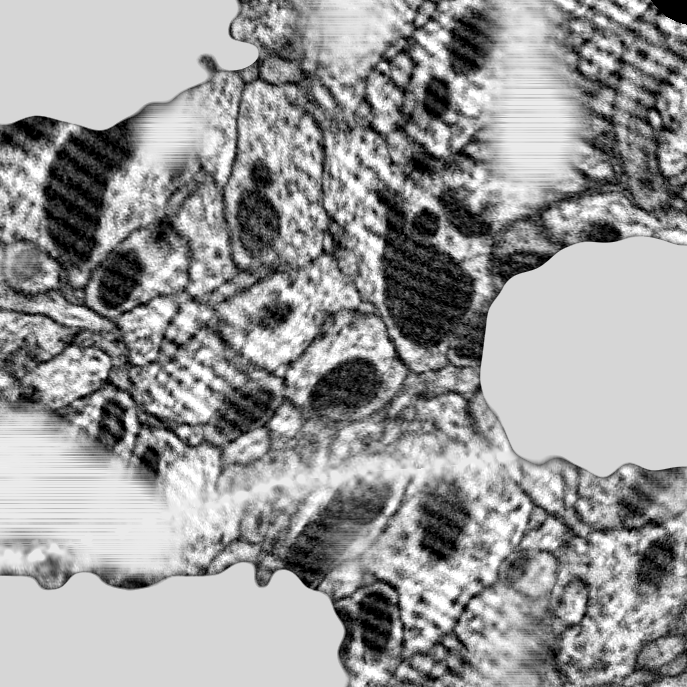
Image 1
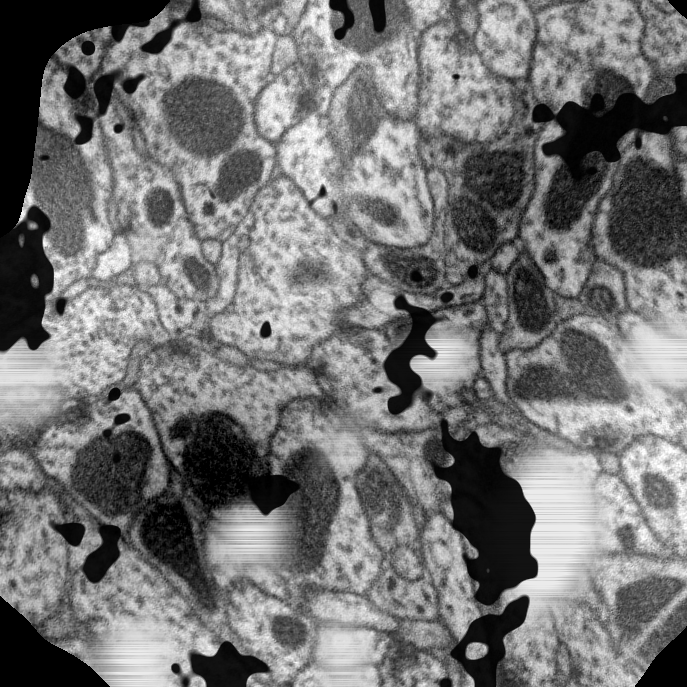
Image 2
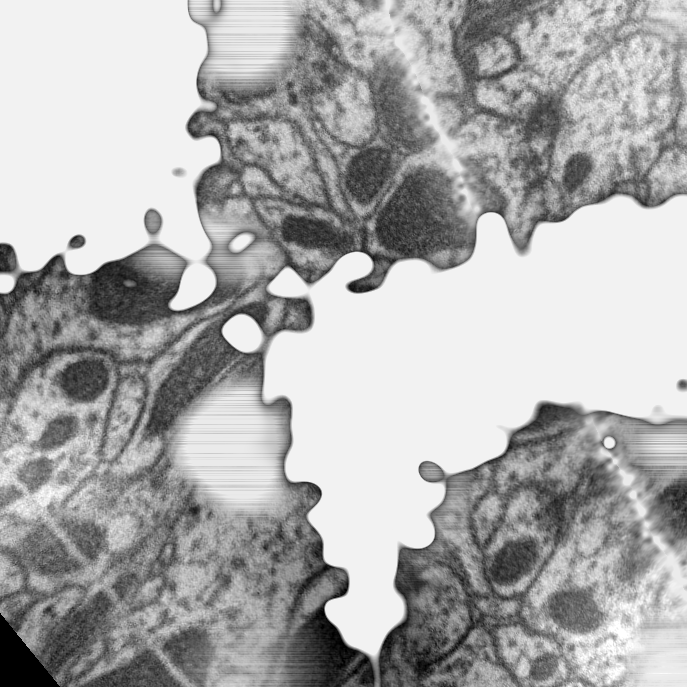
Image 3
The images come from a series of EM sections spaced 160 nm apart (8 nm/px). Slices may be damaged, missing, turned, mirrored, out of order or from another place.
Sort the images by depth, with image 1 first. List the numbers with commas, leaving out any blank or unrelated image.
1, 3, 2

